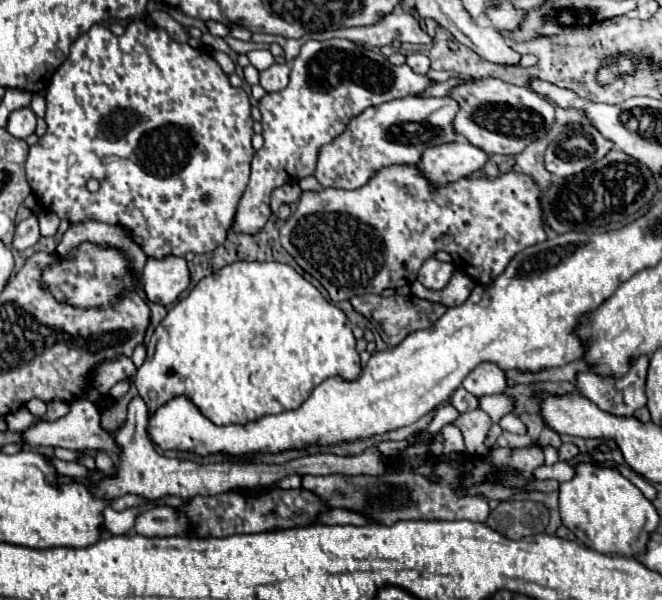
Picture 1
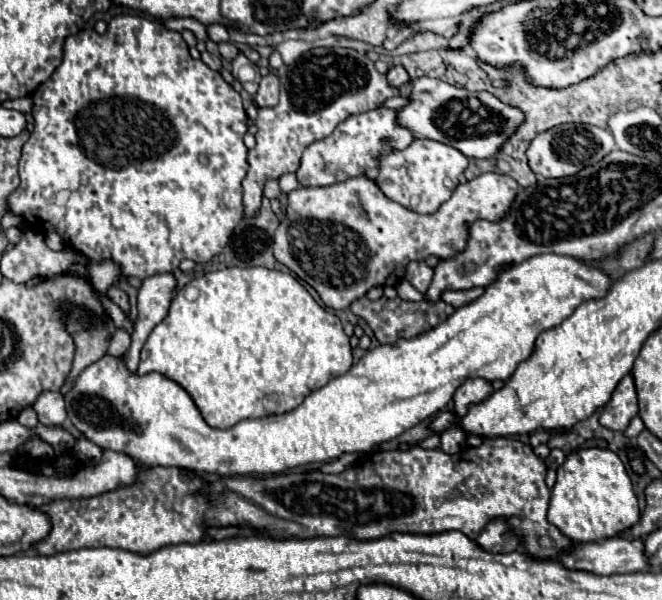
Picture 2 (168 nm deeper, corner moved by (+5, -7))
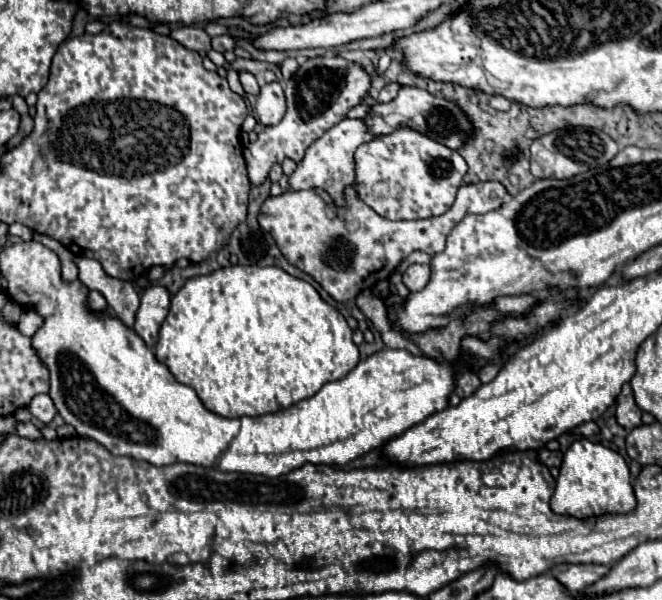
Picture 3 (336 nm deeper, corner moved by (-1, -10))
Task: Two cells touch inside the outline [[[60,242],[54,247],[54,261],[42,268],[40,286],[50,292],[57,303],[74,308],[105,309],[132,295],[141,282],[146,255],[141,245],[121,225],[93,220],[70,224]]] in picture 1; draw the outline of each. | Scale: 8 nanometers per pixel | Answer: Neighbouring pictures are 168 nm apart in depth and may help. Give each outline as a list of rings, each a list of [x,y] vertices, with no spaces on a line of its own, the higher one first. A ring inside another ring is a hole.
[[[82,220],[70,224],[63,234],[60,242],[54,247],[53,254],[70,257],[73,248],[81,241],[93,241],[95,244],[116,245],[116,248],[124,249],[132,259],[136,273],[141,275],[146,264],[146,255],[141,245],[133,240],[130,232],[121,225],[111,225],[93,220]]]
[[[81,241],[73,248],[70,257],[54,254],[53,263],[42,268],[40,278],[41,288],[50,292],[57,303],[84,310],[113,307],[125,296],[132,295],[140,282],[141,276],[136,273],[132,259],[124,249],[93,241]]]

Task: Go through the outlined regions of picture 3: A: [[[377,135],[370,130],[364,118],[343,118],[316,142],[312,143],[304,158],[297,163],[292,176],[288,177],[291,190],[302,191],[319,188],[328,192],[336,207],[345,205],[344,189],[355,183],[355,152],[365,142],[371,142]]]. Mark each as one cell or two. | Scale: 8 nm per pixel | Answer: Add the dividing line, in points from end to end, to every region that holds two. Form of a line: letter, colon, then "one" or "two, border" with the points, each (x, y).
A: one

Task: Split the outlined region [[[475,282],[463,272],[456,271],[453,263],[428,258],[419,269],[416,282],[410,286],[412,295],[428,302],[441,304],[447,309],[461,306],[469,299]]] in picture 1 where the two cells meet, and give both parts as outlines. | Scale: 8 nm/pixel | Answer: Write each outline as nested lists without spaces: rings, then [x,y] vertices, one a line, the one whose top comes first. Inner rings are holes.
[[[435,257],[428,258],[419,269],[416,281],[421,282],[430,290],[441,290],[447,286],[454,274],[454,264],[437,260]]]
[[[455,270],[447,286],[441,290],[425,288],[419,281],[413,282],[410,288],[412,295],[417,296],[417,298],[441,304],[449,309],[461,306],[461,304],[466,302],[475,285],[475,282],[469,279],[469,276]]]

